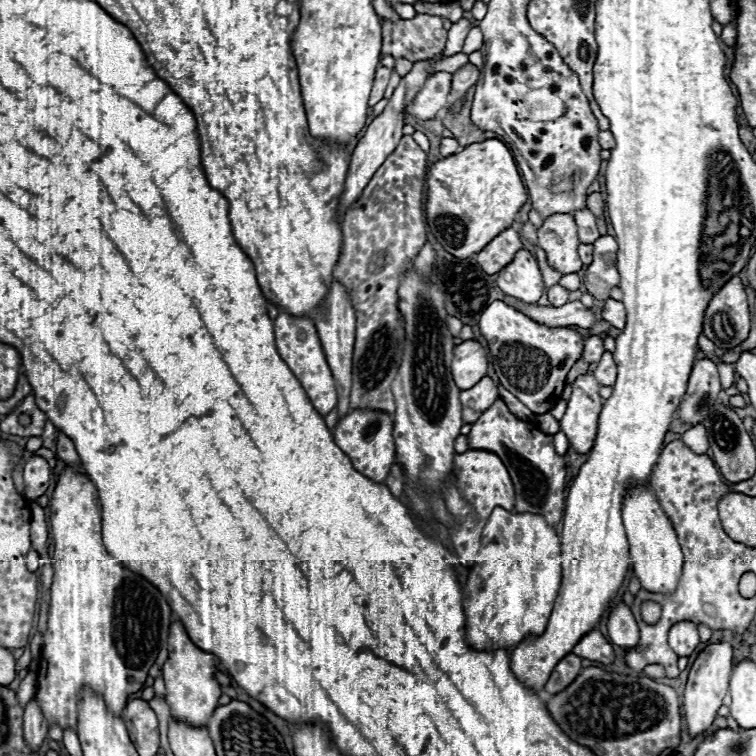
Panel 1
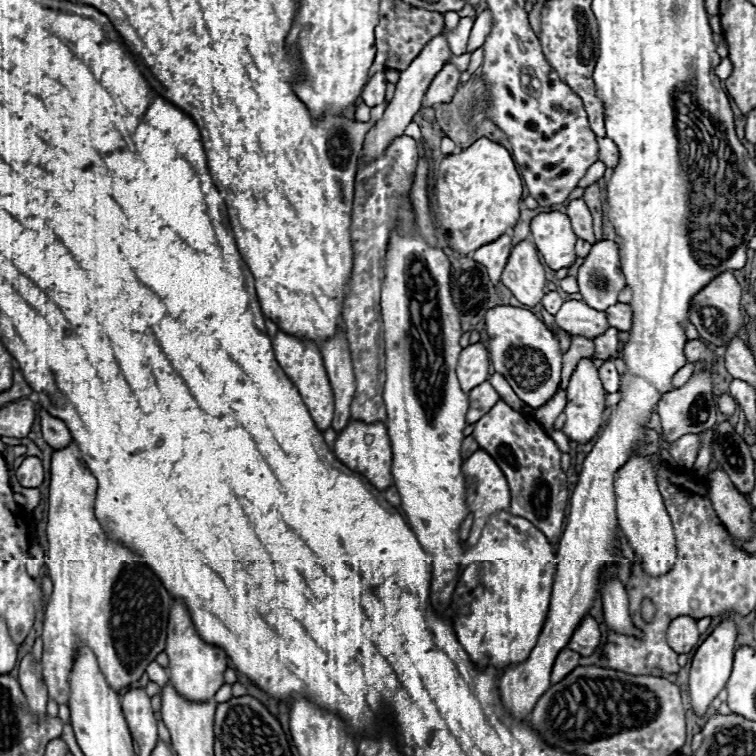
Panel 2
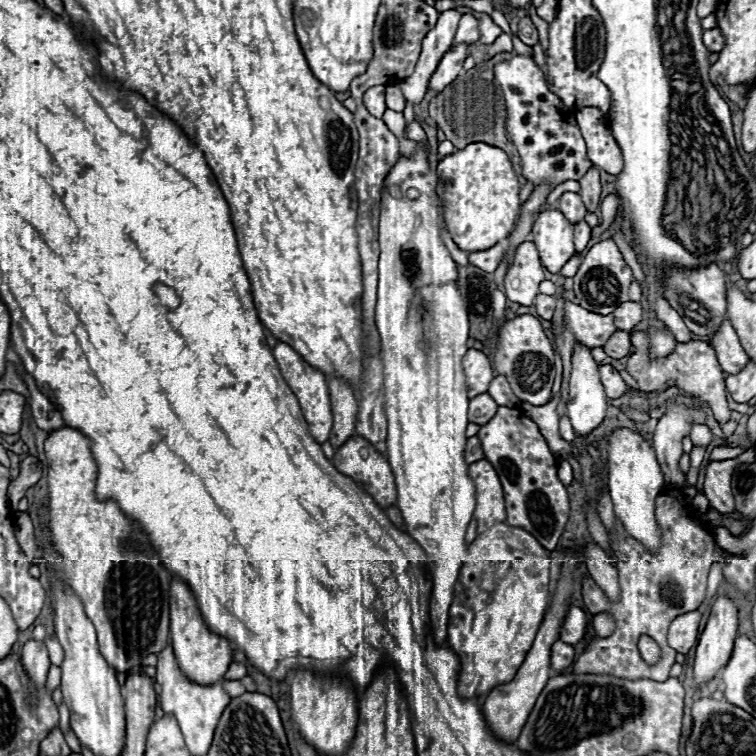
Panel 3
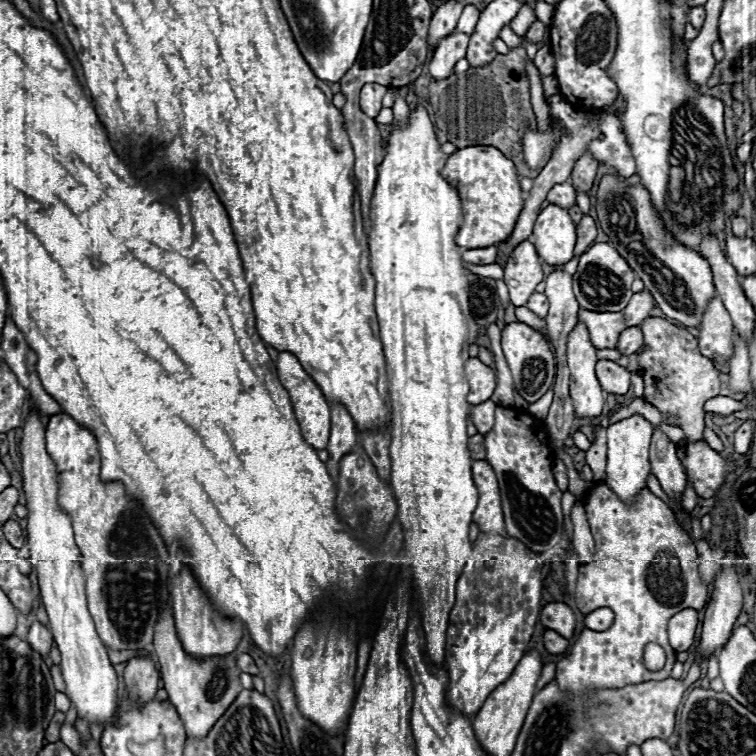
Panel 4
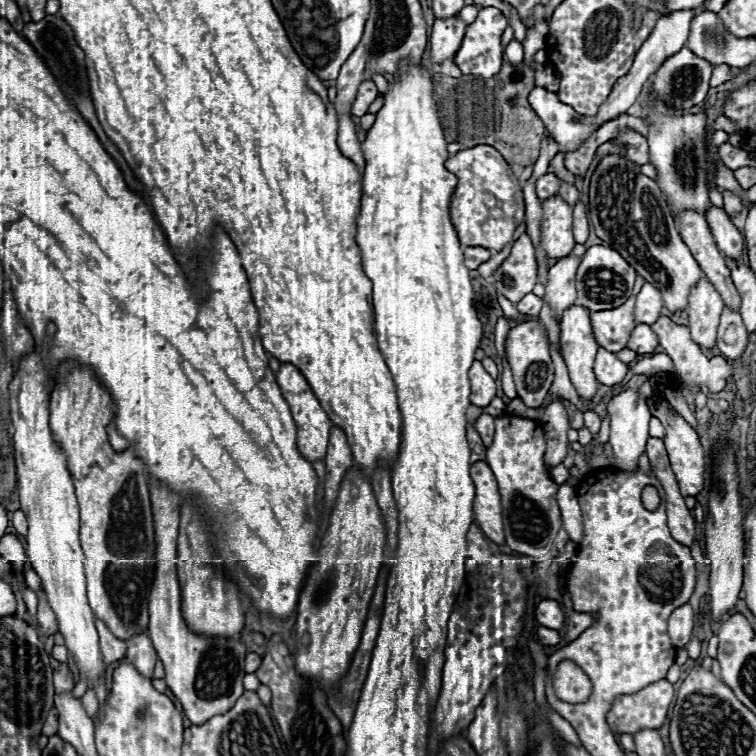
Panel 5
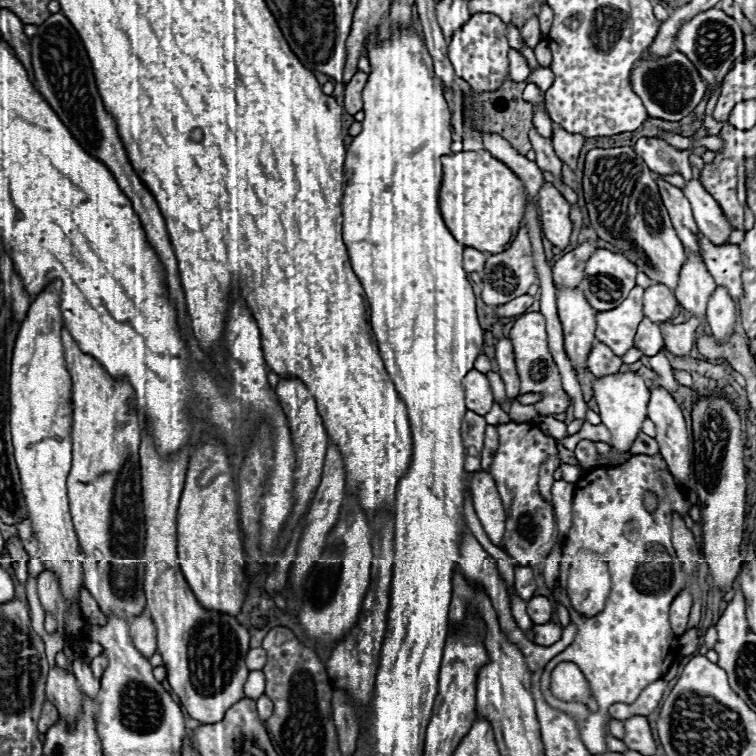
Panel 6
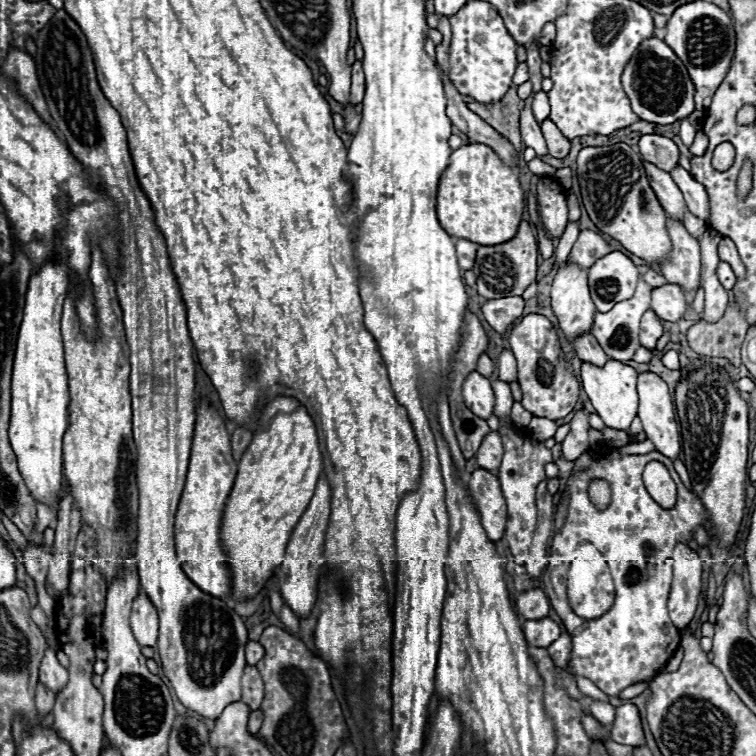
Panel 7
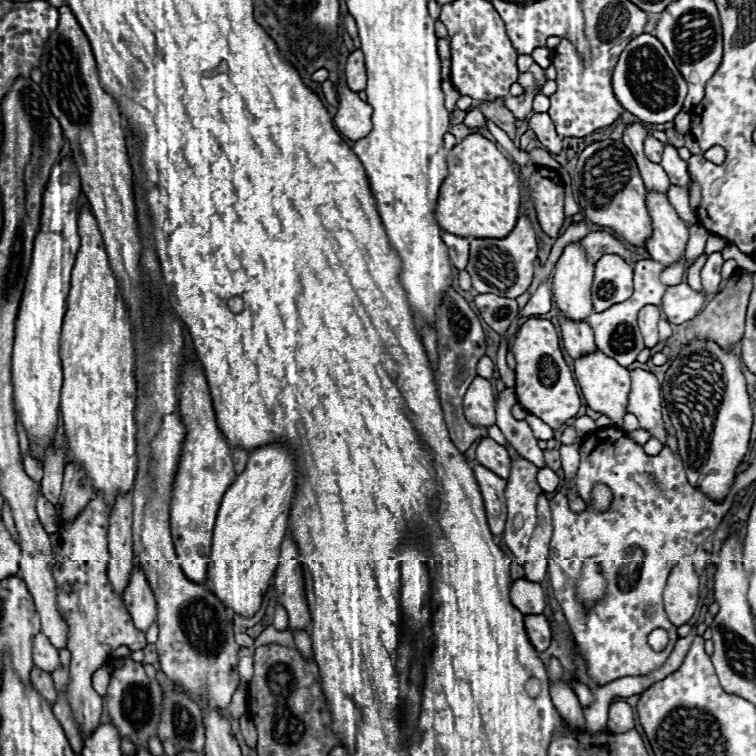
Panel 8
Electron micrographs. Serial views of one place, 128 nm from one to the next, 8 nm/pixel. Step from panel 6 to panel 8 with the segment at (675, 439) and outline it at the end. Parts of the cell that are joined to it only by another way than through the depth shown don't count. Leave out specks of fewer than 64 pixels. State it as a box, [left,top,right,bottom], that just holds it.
[626,370,666,444]

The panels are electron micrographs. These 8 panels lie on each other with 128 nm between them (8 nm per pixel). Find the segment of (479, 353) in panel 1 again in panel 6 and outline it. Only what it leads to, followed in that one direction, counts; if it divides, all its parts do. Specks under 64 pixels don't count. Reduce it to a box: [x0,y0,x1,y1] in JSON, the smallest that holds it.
[462,370,494,416]

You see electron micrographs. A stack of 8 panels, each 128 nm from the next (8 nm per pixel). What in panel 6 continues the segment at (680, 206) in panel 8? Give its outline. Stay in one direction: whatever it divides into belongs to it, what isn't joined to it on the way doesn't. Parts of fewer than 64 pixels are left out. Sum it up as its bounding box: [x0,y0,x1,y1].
[698,232,742,302]

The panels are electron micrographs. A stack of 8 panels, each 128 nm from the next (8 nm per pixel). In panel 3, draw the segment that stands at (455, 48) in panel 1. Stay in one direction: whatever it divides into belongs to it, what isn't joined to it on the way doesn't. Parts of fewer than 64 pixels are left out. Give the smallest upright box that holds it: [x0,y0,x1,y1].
[454,14,480,44]

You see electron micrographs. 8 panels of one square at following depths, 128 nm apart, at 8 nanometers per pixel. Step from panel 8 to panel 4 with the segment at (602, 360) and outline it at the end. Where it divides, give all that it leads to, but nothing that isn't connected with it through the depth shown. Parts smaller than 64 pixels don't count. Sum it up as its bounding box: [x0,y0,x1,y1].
[606,414,652,502]

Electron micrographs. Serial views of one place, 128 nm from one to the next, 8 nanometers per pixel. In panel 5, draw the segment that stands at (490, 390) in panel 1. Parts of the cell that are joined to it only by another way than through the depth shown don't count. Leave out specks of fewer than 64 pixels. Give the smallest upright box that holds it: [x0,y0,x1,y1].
[476,414,494,448]

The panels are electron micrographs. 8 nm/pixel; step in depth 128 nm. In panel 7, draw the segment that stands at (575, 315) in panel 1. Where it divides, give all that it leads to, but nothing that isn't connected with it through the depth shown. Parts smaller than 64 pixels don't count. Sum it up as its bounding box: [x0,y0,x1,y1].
[592,274,652,362]

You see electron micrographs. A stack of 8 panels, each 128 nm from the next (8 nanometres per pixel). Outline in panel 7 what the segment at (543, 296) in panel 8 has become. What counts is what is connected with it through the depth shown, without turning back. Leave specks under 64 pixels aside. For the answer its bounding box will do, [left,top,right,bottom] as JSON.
[554,222,579,266]

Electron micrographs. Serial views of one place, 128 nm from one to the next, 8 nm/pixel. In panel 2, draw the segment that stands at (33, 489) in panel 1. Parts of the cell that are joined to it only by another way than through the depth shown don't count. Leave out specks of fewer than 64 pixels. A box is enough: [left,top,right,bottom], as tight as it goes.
[16,456,44,488]

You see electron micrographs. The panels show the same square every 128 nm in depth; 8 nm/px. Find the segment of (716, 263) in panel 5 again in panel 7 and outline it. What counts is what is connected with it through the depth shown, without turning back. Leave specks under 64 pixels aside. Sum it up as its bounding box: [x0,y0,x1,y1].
[642,160,684,220]

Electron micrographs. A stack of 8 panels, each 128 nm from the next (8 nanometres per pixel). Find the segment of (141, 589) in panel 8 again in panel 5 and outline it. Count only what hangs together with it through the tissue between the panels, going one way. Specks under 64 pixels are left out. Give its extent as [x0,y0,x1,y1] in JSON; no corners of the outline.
[126,630,158,678]

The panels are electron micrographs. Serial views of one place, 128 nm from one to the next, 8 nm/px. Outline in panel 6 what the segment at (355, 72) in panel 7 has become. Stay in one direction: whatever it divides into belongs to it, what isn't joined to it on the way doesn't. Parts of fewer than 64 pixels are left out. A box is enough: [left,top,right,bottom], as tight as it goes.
[344,72,368,114]

